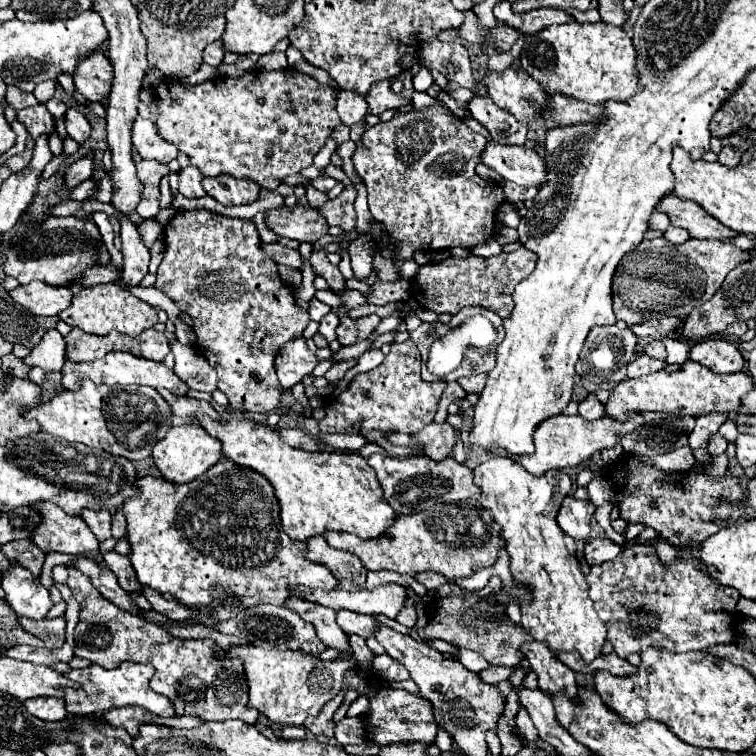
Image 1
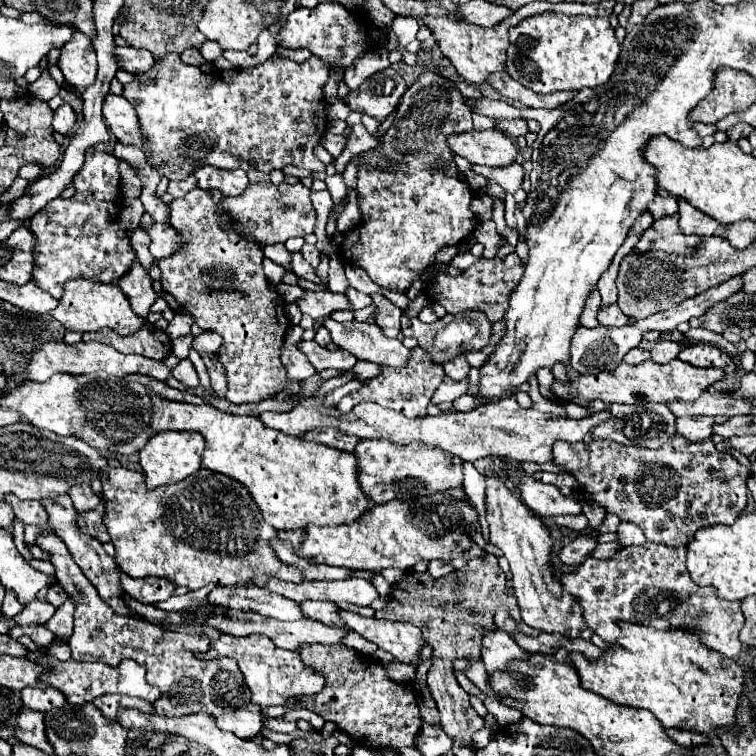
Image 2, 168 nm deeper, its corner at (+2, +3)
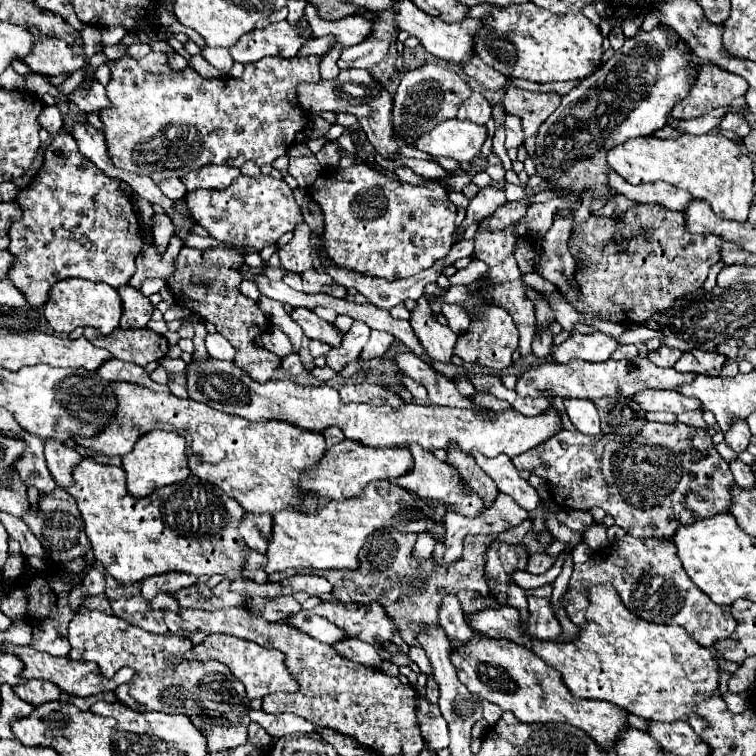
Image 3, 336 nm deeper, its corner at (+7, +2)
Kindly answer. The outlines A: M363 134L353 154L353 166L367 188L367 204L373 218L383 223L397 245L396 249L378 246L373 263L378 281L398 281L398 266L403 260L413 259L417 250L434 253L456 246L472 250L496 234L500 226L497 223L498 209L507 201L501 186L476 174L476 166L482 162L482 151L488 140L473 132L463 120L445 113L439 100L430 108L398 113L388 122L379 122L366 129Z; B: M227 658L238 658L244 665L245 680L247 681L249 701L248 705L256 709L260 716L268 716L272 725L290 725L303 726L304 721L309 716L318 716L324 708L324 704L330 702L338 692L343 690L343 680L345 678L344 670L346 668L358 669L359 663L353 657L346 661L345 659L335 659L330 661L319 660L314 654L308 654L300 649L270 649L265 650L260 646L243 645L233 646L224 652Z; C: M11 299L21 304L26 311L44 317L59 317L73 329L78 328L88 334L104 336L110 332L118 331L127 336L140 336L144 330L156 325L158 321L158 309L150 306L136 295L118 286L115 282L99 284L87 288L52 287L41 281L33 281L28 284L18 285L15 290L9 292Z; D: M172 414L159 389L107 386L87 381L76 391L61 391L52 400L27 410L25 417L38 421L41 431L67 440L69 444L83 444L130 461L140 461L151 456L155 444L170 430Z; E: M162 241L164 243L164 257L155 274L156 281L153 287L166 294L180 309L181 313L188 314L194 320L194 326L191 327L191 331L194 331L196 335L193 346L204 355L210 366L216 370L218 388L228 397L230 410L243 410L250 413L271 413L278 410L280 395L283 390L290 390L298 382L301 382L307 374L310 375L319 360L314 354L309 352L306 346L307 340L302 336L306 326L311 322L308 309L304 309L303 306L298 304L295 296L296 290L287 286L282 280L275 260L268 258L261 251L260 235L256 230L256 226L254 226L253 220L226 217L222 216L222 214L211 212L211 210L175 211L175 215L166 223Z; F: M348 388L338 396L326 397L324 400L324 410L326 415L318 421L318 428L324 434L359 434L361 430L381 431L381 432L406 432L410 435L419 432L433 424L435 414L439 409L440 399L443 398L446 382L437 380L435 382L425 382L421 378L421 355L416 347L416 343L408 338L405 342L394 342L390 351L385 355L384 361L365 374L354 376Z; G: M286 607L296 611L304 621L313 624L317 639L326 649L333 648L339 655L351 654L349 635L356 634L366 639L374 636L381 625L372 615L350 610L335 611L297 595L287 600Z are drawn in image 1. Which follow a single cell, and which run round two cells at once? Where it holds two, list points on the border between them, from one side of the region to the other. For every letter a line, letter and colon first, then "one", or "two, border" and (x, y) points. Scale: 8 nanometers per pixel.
A: one
B: one
C: two, border (74, 290), (69, 305), (59, 316)
D: one
E: two, border (301, 336), (299, 335), (287, 342), (275, 356), (274, 371), (283, 389)
F: one
G: two, border (337, 611), (335, 620), (349, 634)

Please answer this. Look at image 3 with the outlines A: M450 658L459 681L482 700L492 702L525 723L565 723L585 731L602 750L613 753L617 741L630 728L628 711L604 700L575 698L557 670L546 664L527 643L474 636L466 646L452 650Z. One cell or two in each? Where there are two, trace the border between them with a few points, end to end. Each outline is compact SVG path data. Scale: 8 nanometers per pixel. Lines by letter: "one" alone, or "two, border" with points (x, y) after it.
A: one

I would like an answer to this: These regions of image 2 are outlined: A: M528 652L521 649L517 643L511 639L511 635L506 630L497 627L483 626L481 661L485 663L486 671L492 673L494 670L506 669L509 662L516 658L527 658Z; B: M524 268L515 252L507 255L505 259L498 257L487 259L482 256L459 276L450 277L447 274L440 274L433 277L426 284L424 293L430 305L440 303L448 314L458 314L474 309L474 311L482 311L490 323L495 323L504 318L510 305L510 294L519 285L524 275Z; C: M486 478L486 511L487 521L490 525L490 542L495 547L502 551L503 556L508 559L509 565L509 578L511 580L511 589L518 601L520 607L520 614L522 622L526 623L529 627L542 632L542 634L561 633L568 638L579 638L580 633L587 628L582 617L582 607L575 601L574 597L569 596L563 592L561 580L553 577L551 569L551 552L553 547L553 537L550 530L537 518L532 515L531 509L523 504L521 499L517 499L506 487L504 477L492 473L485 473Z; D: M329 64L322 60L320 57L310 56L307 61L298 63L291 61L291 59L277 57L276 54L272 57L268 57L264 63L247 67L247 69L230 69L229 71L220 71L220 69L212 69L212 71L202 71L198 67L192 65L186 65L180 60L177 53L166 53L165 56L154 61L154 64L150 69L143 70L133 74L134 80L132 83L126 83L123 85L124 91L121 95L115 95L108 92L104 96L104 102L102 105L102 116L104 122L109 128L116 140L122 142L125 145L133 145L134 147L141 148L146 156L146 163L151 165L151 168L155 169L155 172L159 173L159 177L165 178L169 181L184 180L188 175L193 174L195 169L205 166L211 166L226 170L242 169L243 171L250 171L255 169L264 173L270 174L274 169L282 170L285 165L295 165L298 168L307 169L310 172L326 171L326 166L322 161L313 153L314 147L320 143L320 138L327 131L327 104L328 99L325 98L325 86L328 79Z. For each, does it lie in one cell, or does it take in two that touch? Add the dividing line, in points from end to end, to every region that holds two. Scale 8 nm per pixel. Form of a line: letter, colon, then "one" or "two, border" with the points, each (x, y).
A: one
B: one
C: one
D: two, border (121, 94), (134, 109), (142, 136), (141, 147)

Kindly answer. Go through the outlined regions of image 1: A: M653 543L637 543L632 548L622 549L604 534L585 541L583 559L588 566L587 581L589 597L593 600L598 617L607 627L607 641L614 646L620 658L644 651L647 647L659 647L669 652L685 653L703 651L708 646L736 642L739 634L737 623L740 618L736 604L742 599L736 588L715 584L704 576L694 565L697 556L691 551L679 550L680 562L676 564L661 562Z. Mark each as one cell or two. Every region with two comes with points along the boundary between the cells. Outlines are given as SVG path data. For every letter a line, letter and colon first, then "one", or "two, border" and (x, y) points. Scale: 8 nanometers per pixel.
A: two, border (623, 549), (613, 559), (602, 561), (588, 568)

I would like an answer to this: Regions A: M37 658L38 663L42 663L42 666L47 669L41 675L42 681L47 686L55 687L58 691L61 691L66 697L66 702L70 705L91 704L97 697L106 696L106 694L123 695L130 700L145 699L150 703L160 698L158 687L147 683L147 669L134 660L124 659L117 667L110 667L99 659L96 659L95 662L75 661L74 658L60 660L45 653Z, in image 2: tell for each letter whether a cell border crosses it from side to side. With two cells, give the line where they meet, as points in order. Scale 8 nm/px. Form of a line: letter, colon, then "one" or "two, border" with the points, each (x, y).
A: one

